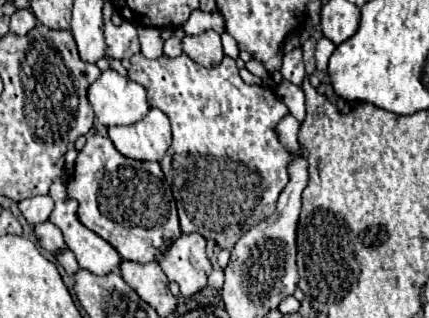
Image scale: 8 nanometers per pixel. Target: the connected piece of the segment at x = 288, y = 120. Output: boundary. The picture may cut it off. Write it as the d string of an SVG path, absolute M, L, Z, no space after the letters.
M287 114L279 126L275 128L283 146L287 146L287 150L299 150L299 142L297 142L297 130L299 130L299 120L293 114Z

